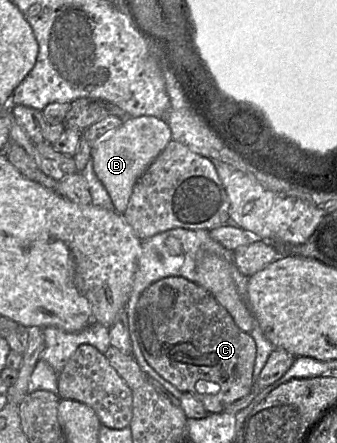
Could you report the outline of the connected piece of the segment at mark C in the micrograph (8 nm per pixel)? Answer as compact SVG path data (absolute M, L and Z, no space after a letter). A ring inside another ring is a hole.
M170 276L162 278L148 286L140 295L135 312L135 334L143 356L148 364L165 380L174 385L182 393L190 393L204 406L208 414L222 413L233 402L245 397L253 389L253 369L256 359L256 344L249 333L242 331L230 314L217 302L205 288L184 277Z

